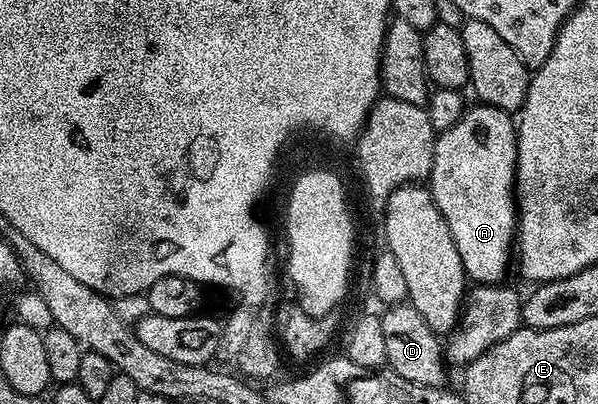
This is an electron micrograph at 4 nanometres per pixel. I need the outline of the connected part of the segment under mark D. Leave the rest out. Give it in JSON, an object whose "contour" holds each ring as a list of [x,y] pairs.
{"contour":[[[410,303],[392,304],[386,309],[387,313],[379,316],[381,331],[385,333],[385,354],[387,355],[386,367],[405,378],[409,383],[429,386],[430,388],[444,387],[448,382],[448,361],[445,359],[445,348],[431,327],[417,314]]]}

